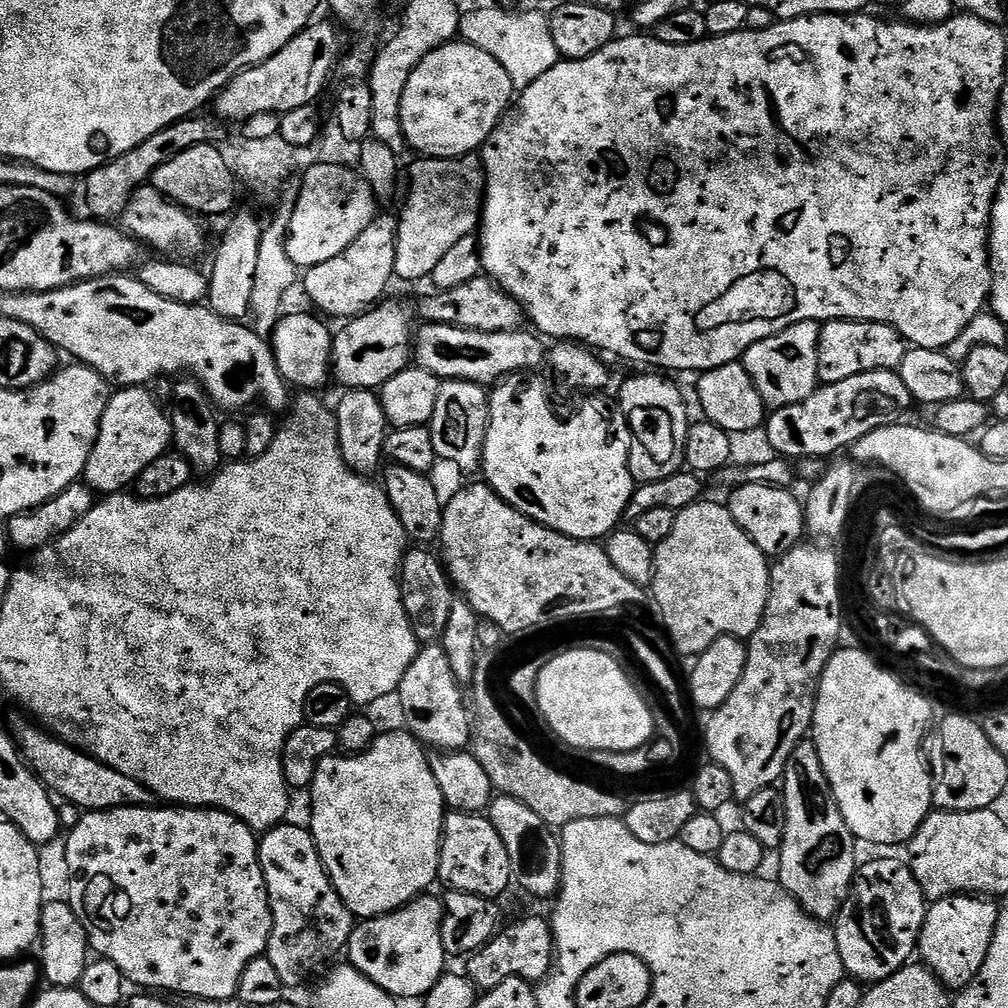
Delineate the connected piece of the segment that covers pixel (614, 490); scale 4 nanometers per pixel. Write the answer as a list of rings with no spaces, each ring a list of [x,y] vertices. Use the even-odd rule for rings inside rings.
[[[513,372],[512,375],[504,377],[491,389],[488,402],[488,433],[484,443],[484,463],[482,465],[483,479],[488,487],[493,488],[510,506],[514,506],[521,514],[530,517],[531,520],[537,520],[542,526],[552,528],[555,532],[561,532],[575,540],[599,541],[601,538],[617,531],[618,525],[621,523],[621,521],[619,522],[620,516],[622,520],[622,517],[627,513],[628,503],[634,491],[632,472],[628,468],[628,452],[632,448],[632,431],[628,429],[628,421],[623,411],[617,410],[615,407],[612,409],[604,401],[604,398],[585,399],[588,401],[581,406],[580,412],[574,413],[565,424],[560,424],[555,410],[552,409],[551,402],[548,401],[549,385],[543,375],[541,375],[542,377],[536,375],[540,374]]]

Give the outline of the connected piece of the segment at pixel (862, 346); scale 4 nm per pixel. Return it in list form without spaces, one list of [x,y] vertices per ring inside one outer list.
[[[830,320],[821,327],[818,338],[818,374],[820,384],[846,382],[858,374],[890,372],[899,369],[909,345],[904,337],[885,324],[865,320]]]

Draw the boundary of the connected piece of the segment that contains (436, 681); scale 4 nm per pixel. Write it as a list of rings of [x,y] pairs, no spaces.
[[[433,642],[421,647],[416,653],[414,662],[410,662],[410,670],[402,678],[398,689],[400,696],[400,708],[404,711],[404,720],[407,731],[411,732],[421,744],[432,750],[441,752],[458,752],[469,747],[472,738],[473,717],[470,715],[469,705],[466,703],[466,696],[462,693],[462,685],[456,680],[453,670],[450,668],[450,661],[439,643]]]

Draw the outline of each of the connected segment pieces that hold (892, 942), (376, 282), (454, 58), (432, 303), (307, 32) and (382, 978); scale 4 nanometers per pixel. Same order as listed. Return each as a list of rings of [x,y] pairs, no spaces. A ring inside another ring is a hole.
[[[900,860],[861,863],[844,904],[834,917],[838,954],[842,954],[845,973],[871,986],[905,967],[917,951],[928,910],[925,894],[905,861],[904,864]]]
[[[377,215],[370,226],[366,226],[366,230],[362,230],[362,234],[358,234],[358,238],[354,238],[354,242],[350,242],[342,254],[338,254],[338,258],[330,258],[330,262],[322,262],[303,273],[302,288],[304,284],[305,294],[321,308],[319,311],[325,317],[355,318],[369,311],[370,306],[384,296],[382,294],[387,290],[388,283],[393,283],[396,270],[397,223],[395,215]]]
[[[463,42],[446,43],[426,54],[414,74],[410,74],[410,82],[406,82],[406,94],[402,94],[402,130],[407,147],[413,148],[421,157],[438,160],[471,156],[483,149],[513,100],[510,74],[506,74],[506,70],[502,70],[502,66],[495,58],[490,58],[486,50],[478,50],[478,46]]]
[[[481,274],[462,286],[454,286],[450,290],[439,290],[424,296],[420,300],[420,320],[429,324],[445,324],[462,330],[478,330],[479,332],[514,332],[525,323],[524,309],[510,293],[503,292],[493,280]]]
[[[313,22],[297,36],[290,38],[290,42],[286,42],[286,46],[282,46],[282,50],[278,50],[278,54],[274,54],[269,60],[263,60],[252,68],[243,68],[216,95],[215,119],[220,122],[243,122],[254,118],[254,114],[283,114],[315,105],[315,100],[323,92],[332,72],[334,76],[337,71],[338,61],[342,56],[340,36],[336,33],[337,25],[332,24]]]
[[[432,894],[418,896],[397,912],[388,912],[385,916],[374,916],[357,923],[348,940],[346,956],[350,964],[362,974],[395,998],[417,996],[423,998],[446,971],[446,953],[442,946],[442,918],[444,917],[443,899],[432,897]]]

